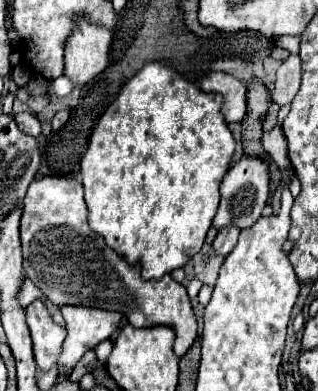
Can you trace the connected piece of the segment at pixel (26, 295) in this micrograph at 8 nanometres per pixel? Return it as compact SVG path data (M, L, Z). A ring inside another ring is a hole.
M23 280L23 286L21 286L21 292L19 292L19 294L21 294L21 296L19 296L19 298L21 298L19 302L21 302L23 306L29 306L29 304L35 302L35 300L47 300L47 298L43 296L43 292L37 290L29 280Z

